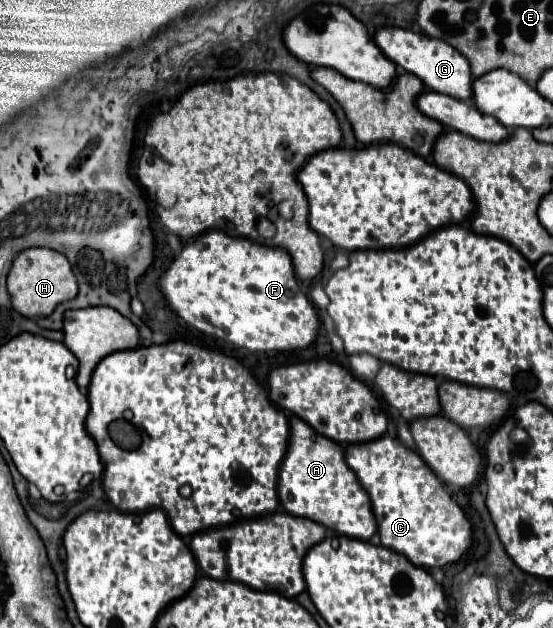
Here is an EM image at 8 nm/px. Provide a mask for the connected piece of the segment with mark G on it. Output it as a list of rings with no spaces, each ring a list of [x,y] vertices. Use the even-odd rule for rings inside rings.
[[[381,28],[375,32],[375,44],[385,52],[385,56],[395,62],[401,70],[415,74],[423,80],[423,84],[441,94],[449,94],[459,100],[469,100],[473,94],[471,90],[471,68],[463,54],[459,54],[453,46],[443,40],[429,38],[425,34],[417,34],[403,28]]]

